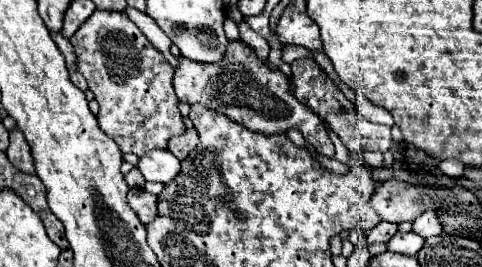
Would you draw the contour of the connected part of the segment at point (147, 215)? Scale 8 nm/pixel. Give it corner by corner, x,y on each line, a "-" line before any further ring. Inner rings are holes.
130,188
130,192
128,192
128,204
138,214
138,218
140,218
142,224
148,224
148,222
152,222
156,218
156,212
158,212
158,208
156,208
156,196
150,194
150,192
146,192
144,188

